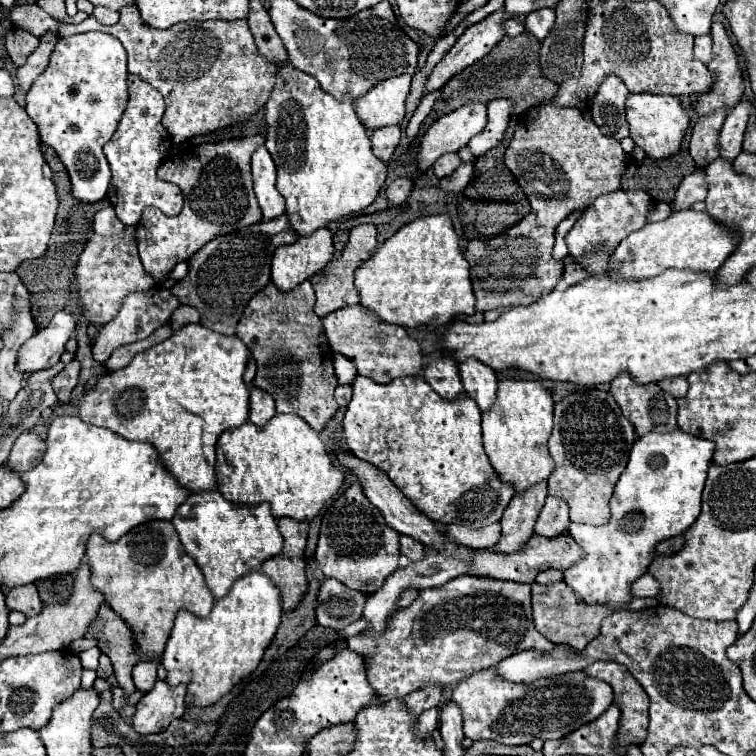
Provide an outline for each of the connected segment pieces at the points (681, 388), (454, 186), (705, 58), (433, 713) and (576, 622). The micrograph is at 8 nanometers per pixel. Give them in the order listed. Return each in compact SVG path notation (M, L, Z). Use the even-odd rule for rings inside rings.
M672 377L672 379L660 381L660 387L664 387L664 391L672 393L674 397L684 397L684 393L688 391L688 381L686 377Z
M472 161L462 163L452 175L440 179L440 187L446 191L452 191L452 193L460 193L468 185L472 173L474 173L474 163Z
M702 35L696 39L694 57L700 59L704 65L708 65L712 61L712 37L710 35Z
M432 707L428 711L422 711L422 715L418 717L420 723L416 723L416 733L420 737L428 737L436 727L438 727L438 709Z
M564 581L552 583L552 585L532 583L532 619L534 619L534 625L552 643L566 643L566 645L582 651L594 637L598 637L600 621L604 617L608 617L610 613L612 613L612 609L608 609L608 607L592 607L592 605L578 603L572 589Z

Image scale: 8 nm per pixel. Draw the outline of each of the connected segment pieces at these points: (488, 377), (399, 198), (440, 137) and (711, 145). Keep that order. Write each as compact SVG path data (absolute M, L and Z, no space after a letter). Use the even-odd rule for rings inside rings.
M474 357L460 361L458 369L460 369L460 379L464 389L468 391L470 397L474 397L478 407L486 411L496 399L496 381L498 381L496 373Z
M398 177L398 179L394 179L394 181L386 187L386 193L384 193L384 195L386 195L386 199L388 199L392 205L402 205L402 203L406 201L410 189L412 189L412 181Z
M468 103L444 117L440 117L432 129L428 129L420 141L418 165L428 169L434 161L448 153L458 151L468 145L468 141L478 135L488 123L488 105L486 103Z
M720 109L710 115L704 115L698 119L692 130L690 139L690 155L694 157L698 167L706 167L712 159L716 159L718 153L718 135L722 129L722 123L726 119L728 111Z

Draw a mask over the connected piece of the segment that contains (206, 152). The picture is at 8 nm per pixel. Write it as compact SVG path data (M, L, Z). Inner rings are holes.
M262 135L204 143L192 151L186 149L176 157L166 159L158 167L158 177L162 181L170 181L182 189L184 207L176 217L168 217L156 207L148 207L136 225L140 261L156 283L166 281L174 265L188 261L204 243L262 219L250 173L250 157L260 145L264 145Z

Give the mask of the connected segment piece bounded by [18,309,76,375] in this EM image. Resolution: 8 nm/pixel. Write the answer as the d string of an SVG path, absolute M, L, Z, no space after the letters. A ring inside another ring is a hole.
M60 309L48 327L40 329L32 339L24 343L18 353L18 369L20 373L28 375L40 369L54 367L64 353L66 341L72 337L76 329L76 319L72 313Z

